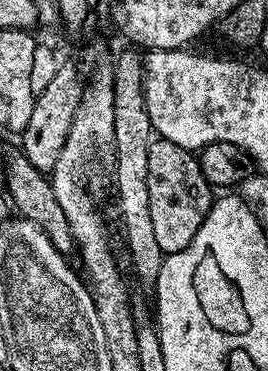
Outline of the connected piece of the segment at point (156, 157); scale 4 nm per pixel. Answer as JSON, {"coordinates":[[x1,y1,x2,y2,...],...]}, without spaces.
{"coordinates":[[158,137,150,141,147,152,147,200,151,200,155,241,165,255,174,254,183,252,183,248,195,238,199,224,203,224,207,212,213,207,215,190,204,178,194,151]]}

